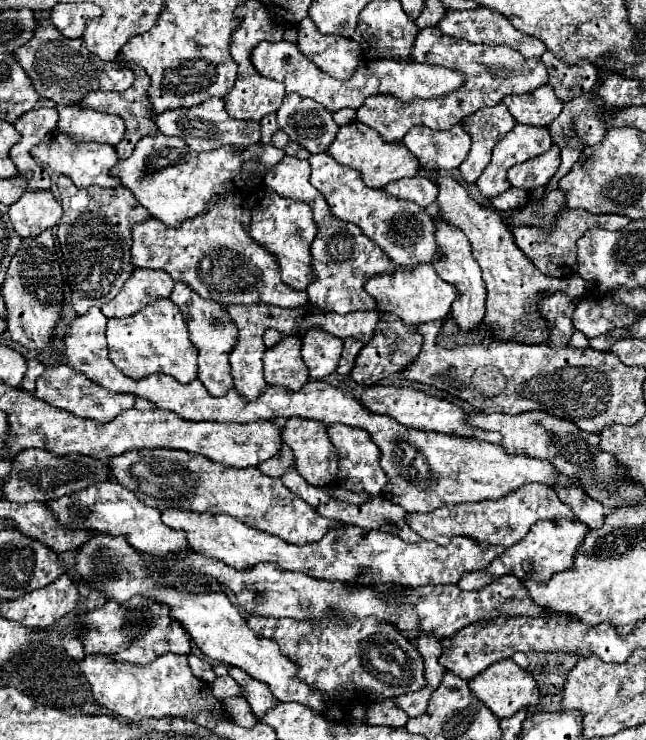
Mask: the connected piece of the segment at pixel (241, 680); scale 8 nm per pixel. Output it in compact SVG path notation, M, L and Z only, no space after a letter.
M228 668L228 674L240 684L242 688L242 694L246 698L246 702L250 704L252 712L256 716L262 716L266 714L266 710L270 706L274 706L274 702L278 702L272 694L270 694L270 688L262 682L256 682L254 678L250 678L246 672L242 672L240 668Z

